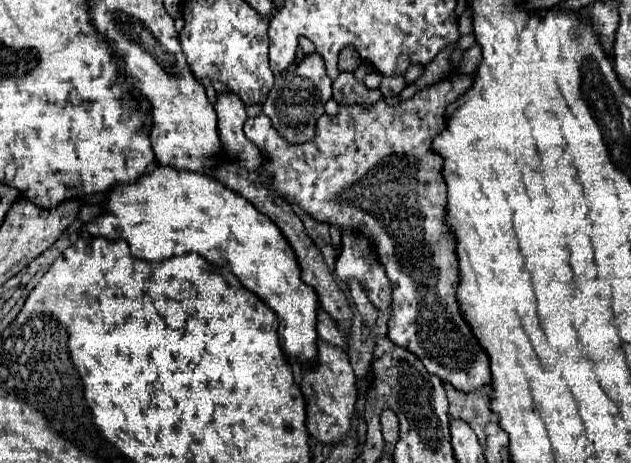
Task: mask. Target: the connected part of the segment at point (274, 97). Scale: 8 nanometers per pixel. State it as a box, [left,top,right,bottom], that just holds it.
[263,54,331,144]

